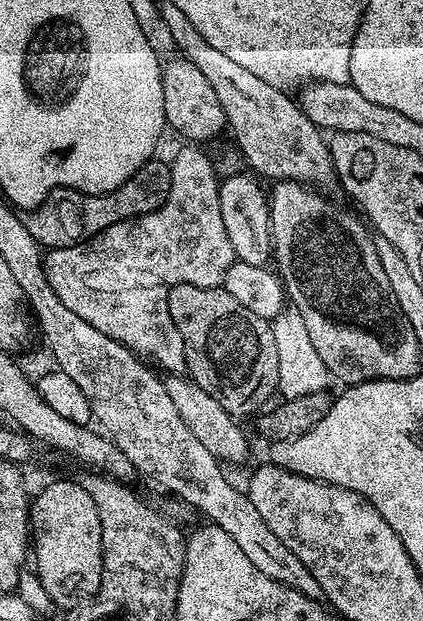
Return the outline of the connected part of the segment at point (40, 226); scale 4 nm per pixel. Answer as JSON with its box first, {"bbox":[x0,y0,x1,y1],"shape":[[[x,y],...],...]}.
{"bbox":[18,160,172,251],"shape":[[[158,160],[146,161],[144,167],[140,167],[140,171],[136,171],[136,175],[132,175],[124,184],[116,187],[116,191],[81,193],[75,189],[51,189],[49,195],[44,199],[44,203],[40,203],[36,209],[19,212],[18,217],[21,223],[24,223],[24,227],[28,229],[28,234],[38,241],[43,250],[49,251],[60,247],[72,247],[82,241],[89,241],[100,231],[104,231],[116,223],[131,221],[134,217],[143,217],[149,213],[155,213],[163,205],[172,191],[172,175],[170,174],[169,164],[165,160],[163,162]]]}

